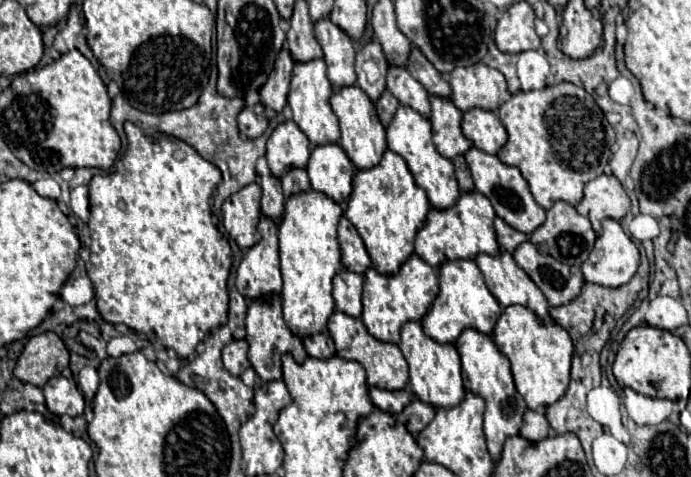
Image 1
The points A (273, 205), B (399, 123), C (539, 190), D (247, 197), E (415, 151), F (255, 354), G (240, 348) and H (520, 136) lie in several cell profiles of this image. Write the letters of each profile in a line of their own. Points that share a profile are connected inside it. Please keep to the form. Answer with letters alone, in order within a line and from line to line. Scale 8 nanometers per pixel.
A
B E
C H
D
F
G

